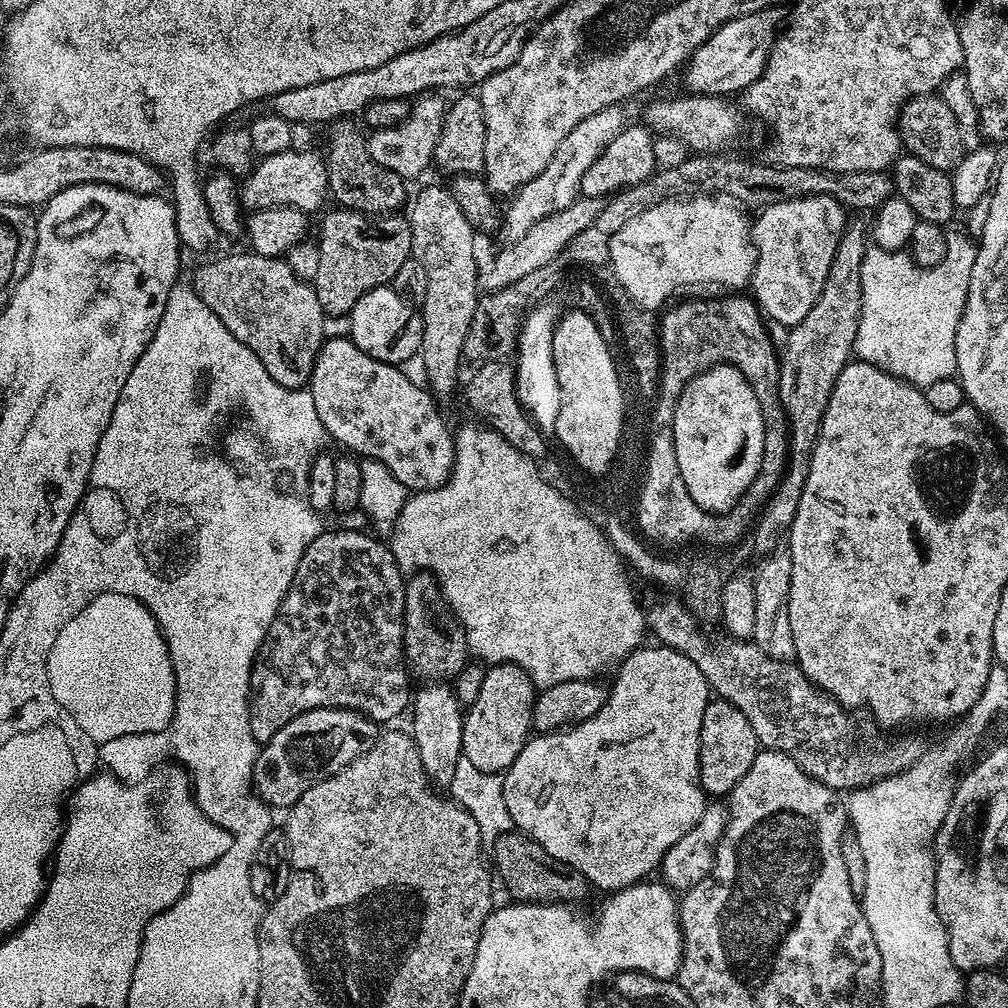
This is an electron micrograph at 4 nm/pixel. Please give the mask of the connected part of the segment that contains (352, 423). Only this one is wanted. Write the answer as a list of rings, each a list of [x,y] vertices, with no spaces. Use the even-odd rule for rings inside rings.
[[[332,338],[325,339],[322,343],[319,353],[315,358],[314,370],[308,383],[308,391],[314,398],[314,408],[318,413],[319,421],[322,422],[325,433],[332,439],[332,437],[346,446],[347,451],[358,455],[359,457],[376,460],[382,462],[384,466],[394,476],[402,482],[404,488],[410,492],[424,491],[426,489],[438,488],[448,480],[449,474],[452,472],[453,462],[455,460],[455,437],[451,429],[446,429],[446,424],[442,420],[437,408],[437,401],[432,397],[427,389],[421,388],[412,382],[397,365],[380,363],[376,359],[370,358],[364,351],[360,350],[355,343],[349,338]]]

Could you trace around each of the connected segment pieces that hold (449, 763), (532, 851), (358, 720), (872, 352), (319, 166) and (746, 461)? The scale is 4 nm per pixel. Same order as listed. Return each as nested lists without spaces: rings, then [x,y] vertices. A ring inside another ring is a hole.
[[[428,682],[420,689],[415,689],[410,700],[410,716],[412,712],[412,728],[410,735],[418,746],[418,758],[422,758],[422,766],[429,780],[440,790],[451,789],[454,770],[462,758],[462,730],[465,713],[462,711],[455,691],[447,688],[444,682]]]
[[[513,830],[499,836],[494,842],[496,848],[496,864],[494,860],[494,868],[498,873],[498,880],[508,887],[508,892],[513,901],[523,902],[525,904],[566,904],[575,905],[575,900],[584,900],[590,891],[588,880],[581,872],[575,872],[570,866],[566,866],[562,862],[558,862],[550,854],[546,854],[546,850],[542,850],[542,846],[538,842],[534,842],[529,836],[521,834],[519,831]]]
[[[348,708],[310,710],[282,726],[282,730],[259,749],[252,771],[252,787],[269,809],[287,810],[306,794],[306,790],[310,790],[310,786],[338,774],[338,770],[370,750],[377,735],[377,721],[361,712],[352,712]]]
[[[949,231],[948,249],[942,262],[933,268],[922,268],[907,251],[892,251],[877,246],[865,247],[862,274],[862,314],[858,322],[855,355],[865,364],[874,364],[891,376],[907,380],[925,390],[931,383],[951,377],[956,372],[956,335],[970,290],[970,274],[974,270],[977,245],[967,231]]]
[[[289,150],[282,154],[263,157],[239,185],[239,201],[245,209],[298,208],[311,214],[315,208],[323,209],[328,192],[328,166],[323,155],[316,150]]]
[[[716,364],[714,367],[706,369],[704,373],[698,374],[697,377],[686,384],[684,392],[677,400],[677,408],[674,410],[670,431],[674,438],[674,451],[677,454],[677,462],[680,463],[682,481],[689,488],[690,498],[694,498],[694,502],[698,502],[698,506],[702,506],[702,510],[717,514],[730,512],[732,505],[737,504],[746,494],[746,490],[754,482],[755,476],[760,473],[760,463],[765,455],[762,449],[760,449],[760,424],[762,425],[760,404],[753,397],[752,387],[749,386],[748,380],[732,364]]]

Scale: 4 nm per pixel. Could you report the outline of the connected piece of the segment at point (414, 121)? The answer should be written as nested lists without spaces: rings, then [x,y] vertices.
[[[425,94],[411,105],[408,117],[398,126],[375,129],[367,137],[370,158],[378,162],[386,170],[398,174],[405,182],[412,182],[415,176],[420,176],[434,164],[438,134],[442,134],[446,100],[440,94]]]

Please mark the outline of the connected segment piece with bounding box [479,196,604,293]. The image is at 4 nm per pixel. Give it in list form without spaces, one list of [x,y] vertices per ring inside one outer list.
[[[595,196],[578,198],[566,210],[550,214],[542,218],[542,222],[534,222],[522,238],[511,241],[496,257],[492,260],[492,265],[479,277],[479,287],[485,293],[496,292],[500,288],[510,286],[518,282],[518,278],[526,278],[526,274],[534,274],[534,270],[542,270],[542,266],[553,263],[557,259],[556,255],[563,253],[567,249],[569,242],[586,226],[590,226],[597,218],[598,214],[604,209],[604,200]]]

